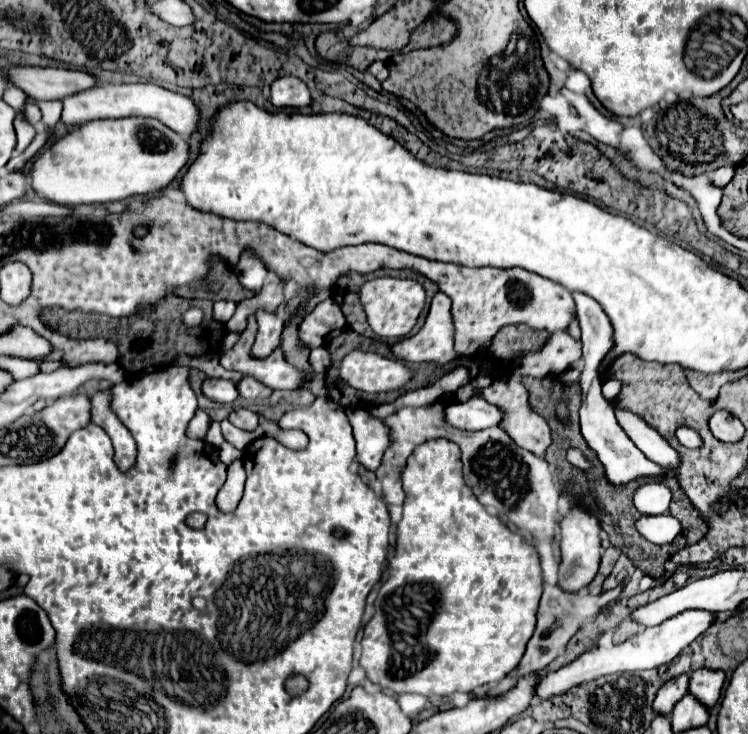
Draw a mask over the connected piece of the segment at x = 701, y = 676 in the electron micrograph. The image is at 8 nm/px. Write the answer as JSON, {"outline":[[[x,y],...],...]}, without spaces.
{"outline":[[[700,668],[690,674],[688,694],[692,694],[706,708],[712,708],[720,698],[722,684],[724,684],[724,672],[712,672],[708,668]]]}

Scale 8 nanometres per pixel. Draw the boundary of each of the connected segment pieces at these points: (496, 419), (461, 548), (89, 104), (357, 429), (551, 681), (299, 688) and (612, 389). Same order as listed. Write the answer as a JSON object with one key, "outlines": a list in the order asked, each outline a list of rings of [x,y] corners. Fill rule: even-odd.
{"outlines":[[[[486,376],[472,380],[472,388],[476,390],[476,394],[466,402],[456,402],[452,406],[446,406],[444,408],[446,420],[462,430],[484,430],[490,426],[498,426],[504,420],[504,412],[480,396],[480,390],[491,382],[492,379]]],[[[434,438],[434,440],[428,440],[428,442],[420,444],[420,446],[416,446],[414,452],[412,452],[410,458],[408,458],[408,464],[406,464],[404,472],[402,472],[402,488],[404,488],[404,492],[406,492],[406,502],[404,502],[402,520],[400,520],[398,530],[396,530],[396,542],[398,542],[398,544],[396,544],[396,558],[390,562],[390,578],[388,578],[388,582],[378,590],[378,596],[380,596],[380,598],[376,600],[376,614],[374,614],[374,618],[372,618],[372,620],[366,624],[366,628],[364,628],[364,636],[362,636],[362,642],[360,642],[360,644],[362,644],[360,666],[366,670],[368,678],[370,678],[374,684],[380,684],[382,688],[388,688],[388,690],[392,690],[392,692],[396,692],[396,694],[400,694],[400,692],[416,692],[416,694],[424,694],[424,696],[432,696],[432,694],[436,694],[436,696],[450,696],[452,692],[472,692],[476,686],[492,684],[492,682],[498,682],[498,680],[506,678],[506,674],[512,672],[512,670],[518,666],[520,658],[524,656],[524,648],[526,648],[526,644],[528,644],[528,638],[532,638],[532,632],[534,632],[534,626],[536,626],[536,608],[538,608],[538,602],[540,602],[540,596],[542,596],[542,586],[544,586],[544,572],[542,572],[542,568],[540,568],[540,558],[538,558],[536,548],[534,548],[524,536],[512,532],[498,516],[490,516],[490,514],[486,512],[486,508],[476,500],[474,492],[466,486],[466,482],[464,482],[464,478],[462,478],[460,448],[458,448],[458,444],[452,442],[452,440]]],[[[98,84],[94,88],[64,98],[62,122],[68,126],[80,126],[96,118],[126,118],[126,116],[156,118],[164,126],[178,132],[180,136],[190,136],[198,124],[198,108],[190,98],[160,88],[156,84]]],[[[351,411],[347,417],[356,440],[356,460],[368,470],[376,470],[382,462],[384,448],[388,448],[388,432],[382,420],[372,420],[368,412]]],[[[696,610],[682,612],[680,616],[672,616],[672,618],[668,618],[666,622],[662,622],[662,624],[658,624],[654,628],[640,630],[634,638],[630,638],[630,640],[626,640],[622,644],[594,646],[594,648],[582,652],[570,664],[564,664],[562,668],[558,668],[558,670],[548,672],[546,676],[542,676],[542,680],[538,680],[538,684],[534,686],[534,702],[544,702],[544,700],[550,700],[554,696],[566,694],[574,686],[598,680],[598,678],[608,676],[608,674],[634,672],[634,670],[652,670],[652,668],[658,668],[662,664],[668,664],[686,646],[690,646],[692,640],[696,640],[710,626],[712,616],[714,616],[714,612],[696,612]]],[[[290,676],[288,682],[286,682],[286,688],[288,688],[288,692],[292,692],[292,694],[300,694],[300,692],[304,692],[306,686],[308,686],[308,684],[306,684],[304,676]]],[[[606,380],[604,384],[602,384],[602,394],[604,394],[604,398],[606,400],[614,400],[618,394],[620,394],[620,386],[622,382],[620,380]]]]}

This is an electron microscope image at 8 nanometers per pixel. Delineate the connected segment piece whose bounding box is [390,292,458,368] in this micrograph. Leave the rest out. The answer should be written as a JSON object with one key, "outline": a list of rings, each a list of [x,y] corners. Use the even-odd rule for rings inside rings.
{"outline":[[[436,292],[436,296],[432,298],[430,304],[430,312],[426,316],[424,326],[420,328],[420,332],[412,338],[404,338],[400,342],[396,342],[392,348],[392,354],[398,356],[404,362],[410,364],[420,364],[420,362],[430,362],[436,368],[444,368],[448,362],[452,362],[458,354],[454,350],[454,324],[452,324],[452,300],[448,300],[448,296],[444,292]]]}

